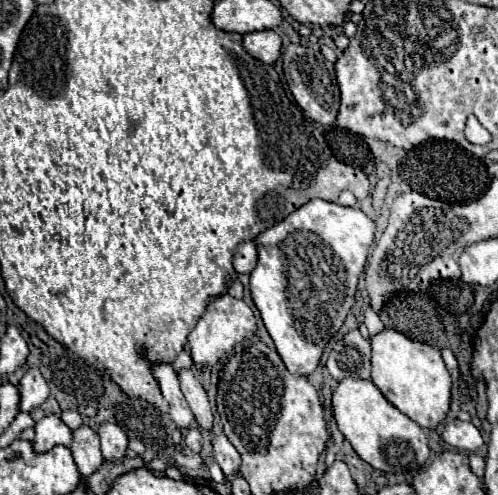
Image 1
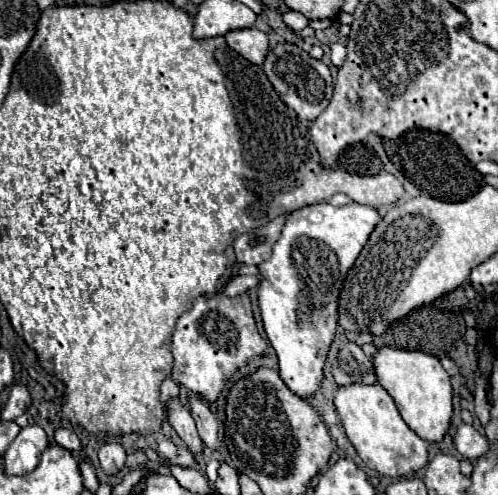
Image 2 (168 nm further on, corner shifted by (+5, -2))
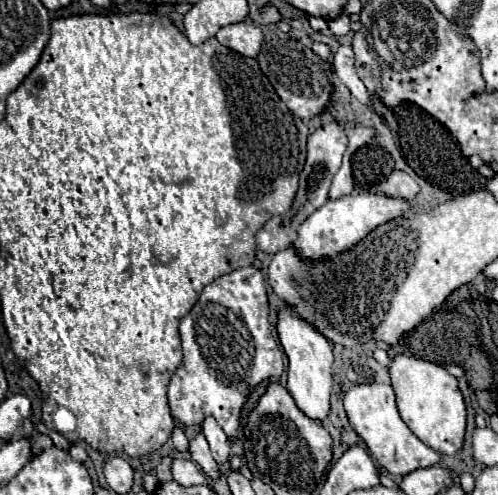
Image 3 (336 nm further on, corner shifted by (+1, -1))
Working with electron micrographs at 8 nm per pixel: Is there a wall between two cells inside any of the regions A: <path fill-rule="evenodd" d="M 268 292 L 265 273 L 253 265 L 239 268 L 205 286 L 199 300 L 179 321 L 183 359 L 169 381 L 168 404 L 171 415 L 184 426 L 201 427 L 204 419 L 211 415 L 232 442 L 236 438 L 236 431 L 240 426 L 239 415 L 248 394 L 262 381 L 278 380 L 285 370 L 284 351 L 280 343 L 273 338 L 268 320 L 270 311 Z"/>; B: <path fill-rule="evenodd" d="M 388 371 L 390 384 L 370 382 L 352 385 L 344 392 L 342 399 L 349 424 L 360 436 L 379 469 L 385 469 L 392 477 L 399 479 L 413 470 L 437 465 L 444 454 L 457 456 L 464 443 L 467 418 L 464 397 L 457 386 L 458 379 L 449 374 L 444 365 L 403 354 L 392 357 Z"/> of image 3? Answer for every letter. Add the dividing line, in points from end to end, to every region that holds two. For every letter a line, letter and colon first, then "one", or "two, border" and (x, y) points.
A: one
B: two, border (390, 384), (394, 392), (398, 414), (402, 421), (424, 443), (442, 454)

